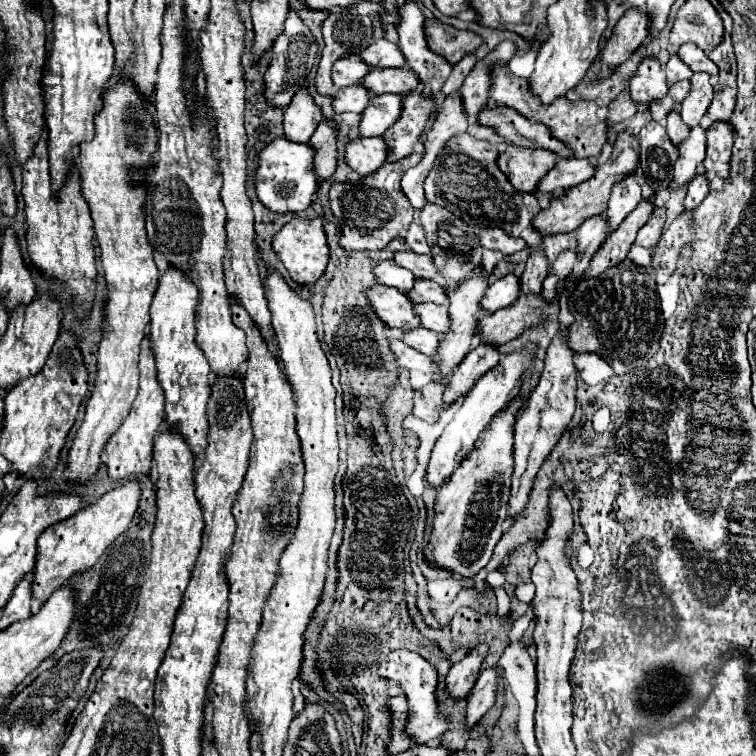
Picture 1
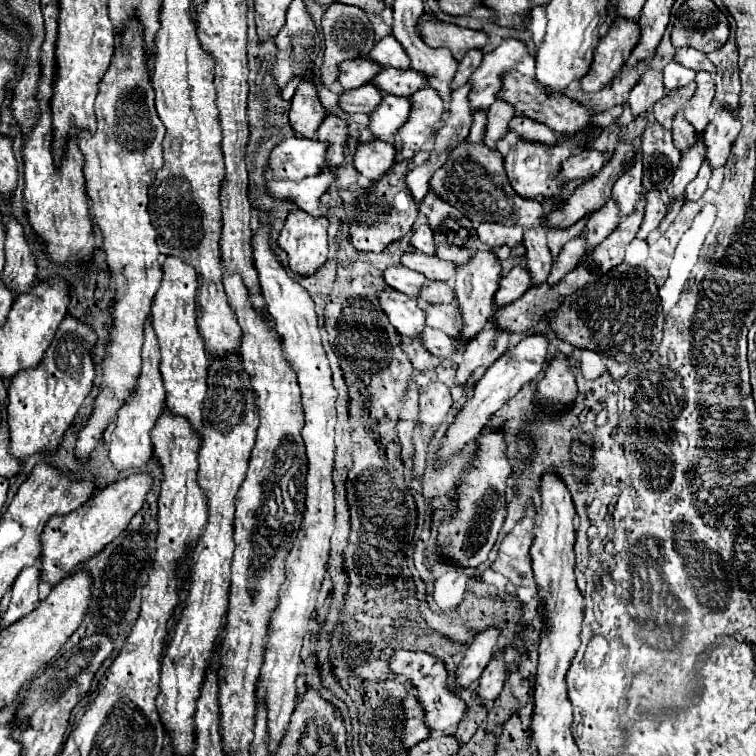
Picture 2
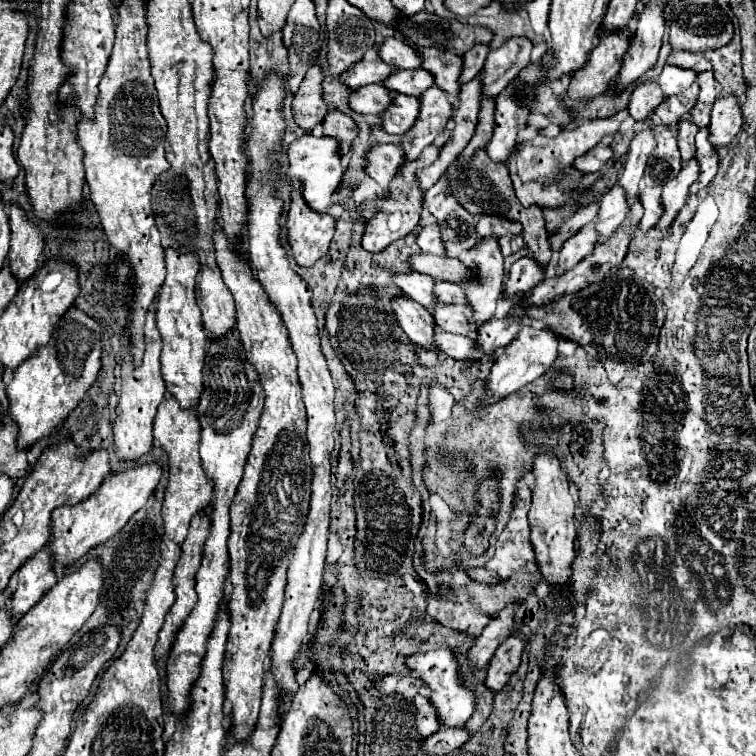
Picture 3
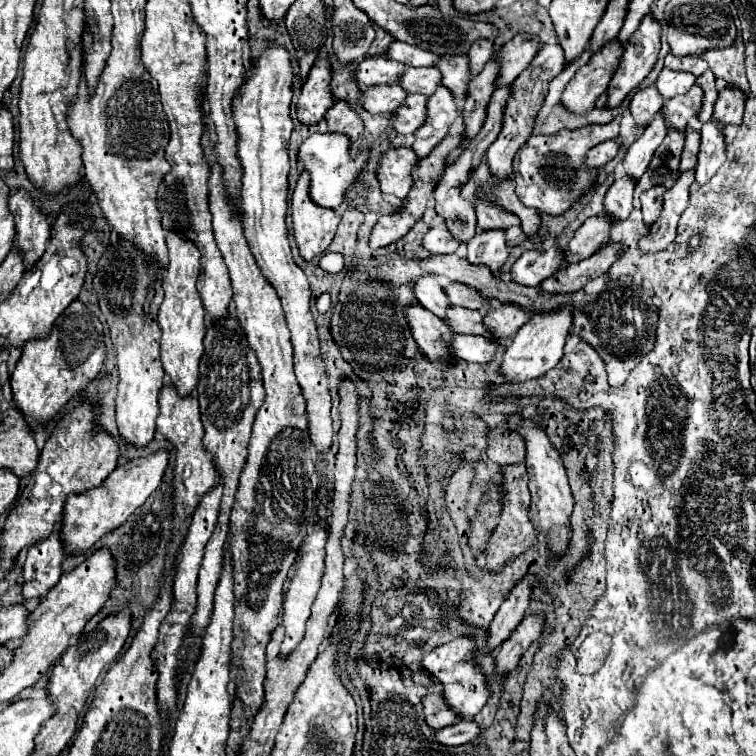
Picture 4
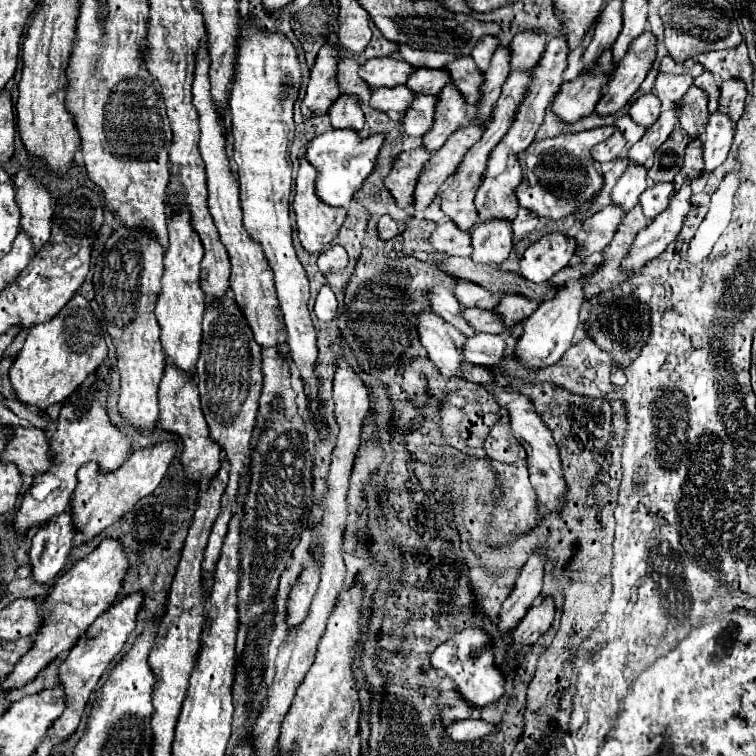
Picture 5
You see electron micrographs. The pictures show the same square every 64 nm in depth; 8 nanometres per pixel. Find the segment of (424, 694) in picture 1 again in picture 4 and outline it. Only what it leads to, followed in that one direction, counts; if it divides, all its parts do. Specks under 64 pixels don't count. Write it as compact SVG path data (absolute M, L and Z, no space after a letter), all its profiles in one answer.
M458 636L452 642L434 648L432 652L428 652L422 660L420 660L420 668L422 672L426 672L432 680L442 684L442 696L446 698L446 704L450 704L450 708L454 708L454 712L458 712L460 720L472 718L476 716L482 706L488 700L488 690L484 686L484 676L480 672L480 668L474 664L474 642L468 636Z

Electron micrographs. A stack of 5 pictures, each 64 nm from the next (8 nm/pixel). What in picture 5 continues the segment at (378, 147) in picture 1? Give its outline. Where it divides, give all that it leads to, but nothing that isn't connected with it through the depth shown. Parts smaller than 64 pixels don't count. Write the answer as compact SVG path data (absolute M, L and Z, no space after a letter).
M422 148L404 150L398 154L398 160L394 160L394 168L384 178L384 186L394 196L398 208L412 214L412 202L414 202L414 188L418 174L422 172L424 162L430 158L430 152Z

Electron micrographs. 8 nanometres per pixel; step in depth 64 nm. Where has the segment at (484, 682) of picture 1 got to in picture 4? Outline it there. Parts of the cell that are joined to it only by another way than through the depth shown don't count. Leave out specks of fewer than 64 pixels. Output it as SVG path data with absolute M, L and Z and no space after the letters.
M528 616L520 622L520 626L510 634L510 638L496 652L496 672L500 676L508 676L516 666L520 656L528 650L528 646L540 638L544 628L544 616Z

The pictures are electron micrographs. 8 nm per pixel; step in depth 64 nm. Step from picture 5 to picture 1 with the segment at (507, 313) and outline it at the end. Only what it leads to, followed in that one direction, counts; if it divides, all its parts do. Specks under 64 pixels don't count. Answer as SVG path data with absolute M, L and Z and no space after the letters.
M478 344L466 358L460 362L460 366L454 370L446 390L444 390L444 406L454 404L460 396L466 396L470 388L474 388L476 380L484 376L490 368L494 368L500 360L500 354L490 344Z

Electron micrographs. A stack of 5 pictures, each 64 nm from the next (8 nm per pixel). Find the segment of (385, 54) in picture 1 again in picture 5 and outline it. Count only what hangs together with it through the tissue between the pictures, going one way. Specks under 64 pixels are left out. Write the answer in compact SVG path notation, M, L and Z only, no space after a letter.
M398 44L398 56L414 68L442 68L444 64L452 62L452 54L416 50L416 48L410 48L406 44Z

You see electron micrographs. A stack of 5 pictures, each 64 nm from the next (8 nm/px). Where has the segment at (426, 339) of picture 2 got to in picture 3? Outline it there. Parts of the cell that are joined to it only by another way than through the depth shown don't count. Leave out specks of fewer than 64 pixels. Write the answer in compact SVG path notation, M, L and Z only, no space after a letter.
M436 330L434 346L442 356L448 356L454 360L464 360L464 358L482 360L484 358L484 354L476 348L474 338L468 338L468 336L456 336L456 334Z

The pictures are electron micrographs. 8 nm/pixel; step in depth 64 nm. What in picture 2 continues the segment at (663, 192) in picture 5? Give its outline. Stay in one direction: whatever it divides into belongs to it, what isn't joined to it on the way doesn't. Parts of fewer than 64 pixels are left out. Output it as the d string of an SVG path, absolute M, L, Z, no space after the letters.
M652 190L646 196L646 212L644 212L644 222L636 234L638 240L648 240L648 234L660 226L660 222L666 216L666 204L660 200L658 190Z

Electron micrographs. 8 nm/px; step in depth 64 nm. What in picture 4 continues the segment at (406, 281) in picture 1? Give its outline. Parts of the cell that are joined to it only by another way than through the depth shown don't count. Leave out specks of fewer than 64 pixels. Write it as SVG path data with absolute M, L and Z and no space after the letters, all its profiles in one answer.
M422 274L418 280L412 280L412 290L418 304L422 304L426 310L436 314L438 318L444 318L450 300L432 274Z

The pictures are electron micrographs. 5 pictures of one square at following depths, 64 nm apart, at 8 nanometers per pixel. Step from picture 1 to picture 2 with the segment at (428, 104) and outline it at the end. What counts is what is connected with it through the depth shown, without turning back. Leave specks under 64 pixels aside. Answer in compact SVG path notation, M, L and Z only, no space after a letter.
M422 88L414 92L410 104L410 120L406 120L404 128L398 128L398 132L392 136L394 148L398 152L396 162L412 158L422 148L422 144L430 142L438 122L446 114L444 102L438 92L434 92L434 88Z

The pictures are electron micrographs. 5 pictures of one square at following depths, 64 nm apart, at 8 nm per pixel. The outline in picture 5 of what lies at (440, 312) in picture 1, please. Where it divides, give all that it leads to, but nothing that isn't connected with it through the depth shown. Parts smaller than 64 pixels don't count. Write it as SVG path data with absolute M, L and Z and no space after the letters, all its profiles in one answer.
M464 308L462 316L466 316L466 322L470 324L470 328L474 328L476 332L486 332L486 334L518 334L522 324L516 324L512 328L506 328L502 324L502 320L492 312L492 310L480 310L480 308Z

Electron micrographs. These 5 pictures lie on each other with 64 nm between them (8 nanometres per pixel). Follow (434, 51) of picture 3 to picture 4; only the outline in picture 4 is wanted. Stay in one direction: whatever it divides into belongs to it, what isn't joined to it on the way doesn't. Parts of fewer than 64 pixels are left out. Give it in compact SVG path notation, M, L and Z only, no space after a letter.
M440 56L434 68L438 68L442 74L442 86L446 86L452 92L454 102L458 104L458 108L462 108L466 100L466 88L470 82L468 58L466 56Z

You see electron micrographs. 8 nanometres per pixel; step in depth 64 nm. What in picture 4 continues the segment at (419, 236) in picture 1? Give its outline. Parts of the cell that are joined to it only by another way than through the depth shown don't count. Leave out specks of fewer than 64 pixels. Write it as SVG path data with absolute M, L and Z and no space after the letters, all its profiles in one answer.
M444 222L432 226L424 238L422 238L422 246L432 252L432 254L458 254L458 256L464 256L464 244L458 244Z

